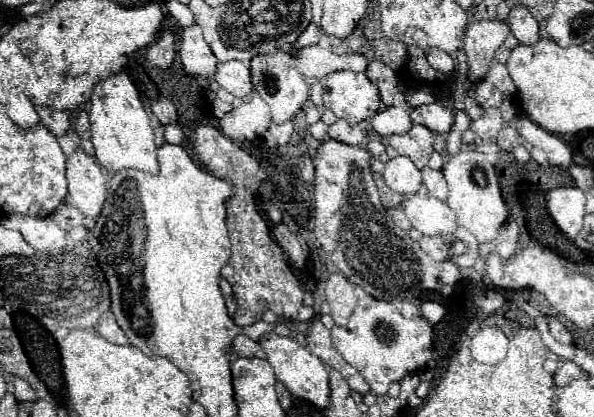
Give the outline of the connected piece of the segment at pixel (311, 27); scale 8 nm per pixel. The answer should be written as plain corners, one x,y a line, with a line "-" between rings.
309,23
307,29
299,35
299,39
295,41
295,47
303,49
303,47
311,47
311,45
317,45
319,43
319,31
317,31
317,25
315,23

